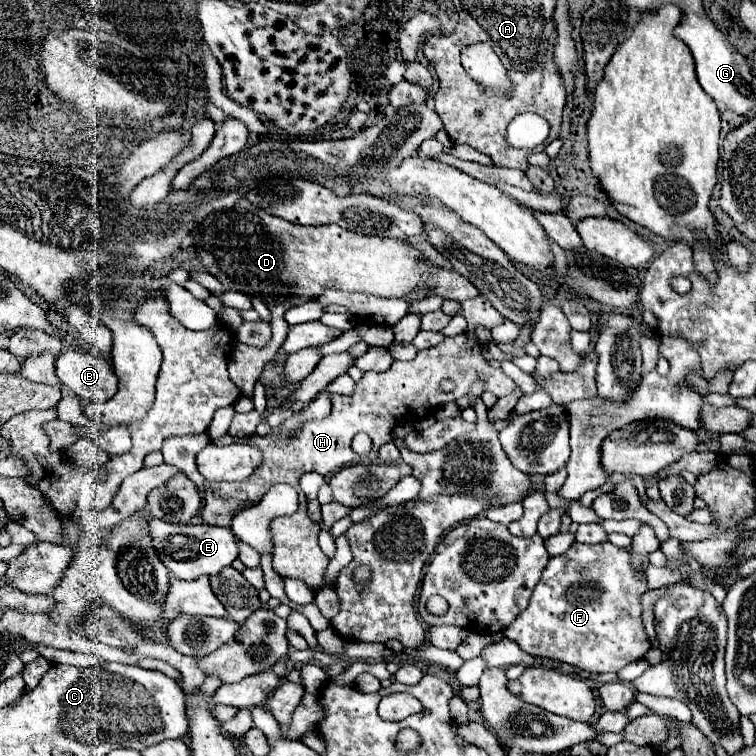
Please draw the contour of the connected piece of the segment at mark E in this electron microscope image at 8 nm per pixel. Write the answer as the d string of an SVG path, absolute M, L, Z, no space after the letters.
M147 518L147 530L153 540L153 548L157 550L157 556L163 560L167 570L181 580L215 576L225 566L229 566L239 554L231 528L219 528L219 526L207 526L207 524L201 524L201 526L169 524L157 518Z

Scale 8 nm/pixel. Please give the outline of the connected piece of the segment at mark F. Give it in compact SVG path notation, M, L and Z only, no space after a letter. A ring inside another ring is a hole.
M575 542L563 556L549 560L529 598L529 606L503 630L503 634L531 656L559 660L585 672L617 672L625 664L643 658L651 648L641 624L639 598L643 592L647 592L647 580L639 578L631 568L629 552L625 548L617 548L611 542L593 546Z

